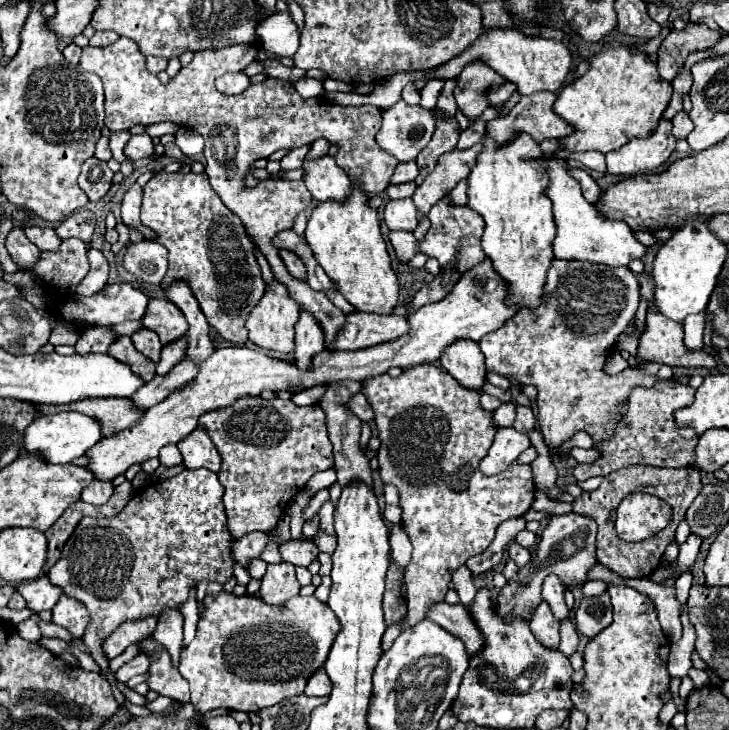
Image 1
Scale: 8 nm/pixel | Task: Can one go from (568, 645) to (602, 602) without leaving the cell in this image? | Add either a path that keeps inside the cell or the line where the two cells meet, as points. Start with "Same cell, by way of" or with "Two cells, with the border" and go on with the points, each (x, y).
Two cells, with the border (573, 620), (575, 623), (576, 631), (578, 631), (579, 635), (582, 636), (583, 639)

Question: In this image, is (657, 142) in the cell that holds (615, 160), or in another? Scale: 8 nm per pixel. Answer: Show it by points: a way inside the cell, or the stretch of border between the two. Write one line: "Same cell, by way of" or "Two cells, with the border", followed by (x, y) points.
Same cell, by way of (636, 148)

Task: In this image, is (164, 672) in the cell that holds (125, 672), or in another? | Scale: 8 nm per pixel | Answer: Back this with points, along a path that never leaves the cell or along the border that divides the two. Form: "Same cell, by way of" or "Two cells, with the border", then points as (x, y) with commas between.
Two cells, with the border (142, 653), (148, 654), (149, 658), (151, 658), (151, 664), (149, 664), (149, 669), (147, 673)

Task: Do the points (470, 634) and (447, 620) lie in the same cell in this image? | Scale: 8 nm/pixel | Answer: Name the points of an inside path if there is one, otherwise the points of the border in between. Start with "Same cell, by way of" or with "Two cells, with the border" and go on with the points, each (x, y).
Same cell, by way of (447, 622)

